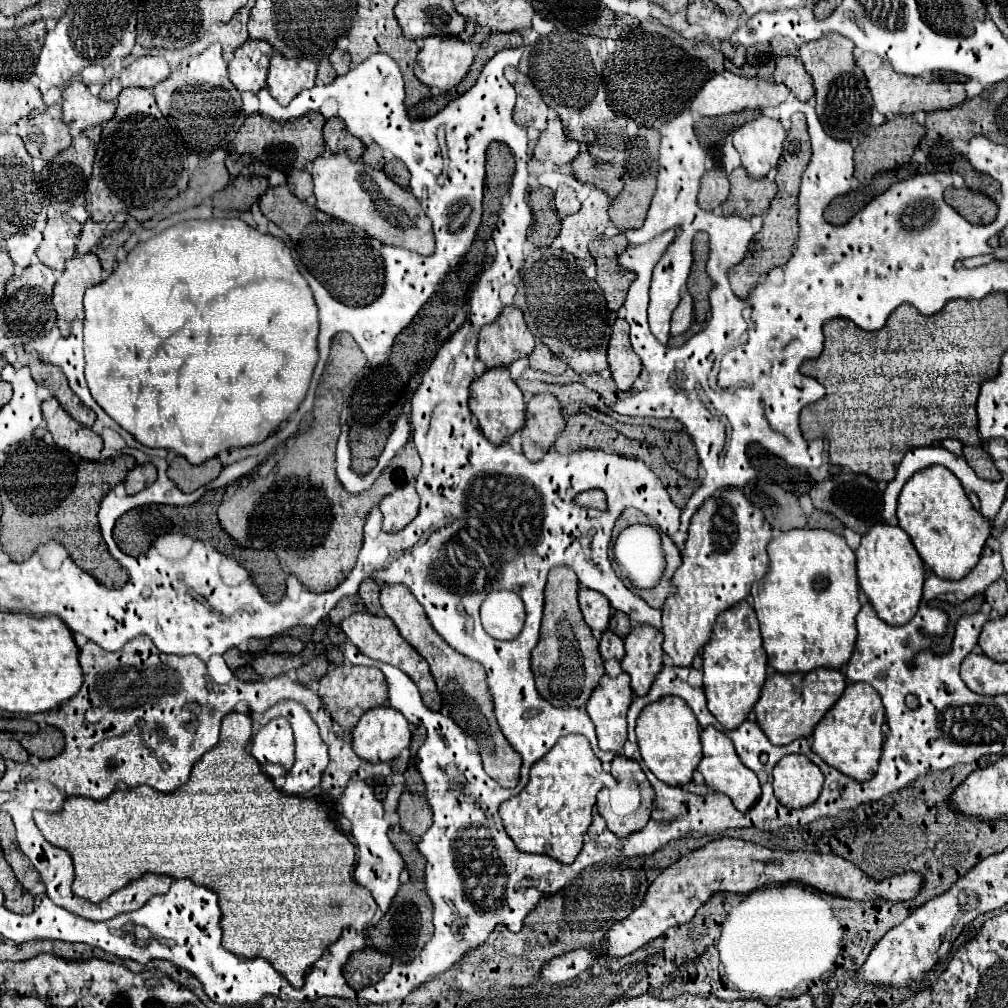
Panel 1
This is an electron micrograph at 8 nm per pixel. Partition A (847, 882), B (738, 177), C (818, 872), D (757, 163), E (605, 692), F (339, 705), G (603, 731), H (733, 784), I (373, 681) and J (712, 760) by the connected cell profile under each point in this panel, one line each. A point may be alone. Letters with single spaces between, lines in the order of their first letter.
A C
B
D
E G
F I
H J

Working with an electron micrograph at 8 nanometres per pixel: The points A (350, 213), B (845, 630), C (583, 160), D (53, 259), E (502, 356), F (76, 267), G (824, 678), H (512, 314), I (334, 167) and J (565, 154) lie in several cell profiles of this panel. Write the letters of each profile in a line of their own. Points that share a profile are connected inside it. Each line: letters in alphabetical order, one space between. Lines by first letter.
A I
B
C
D
E H
F
G
J

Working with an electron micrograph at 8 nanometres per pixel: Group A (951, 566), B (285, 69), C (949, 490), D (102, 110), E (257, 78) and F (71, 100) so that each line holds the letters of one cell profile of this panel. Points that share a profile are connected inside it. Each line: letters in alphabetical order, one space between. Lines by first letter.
A C
B
D F
E

